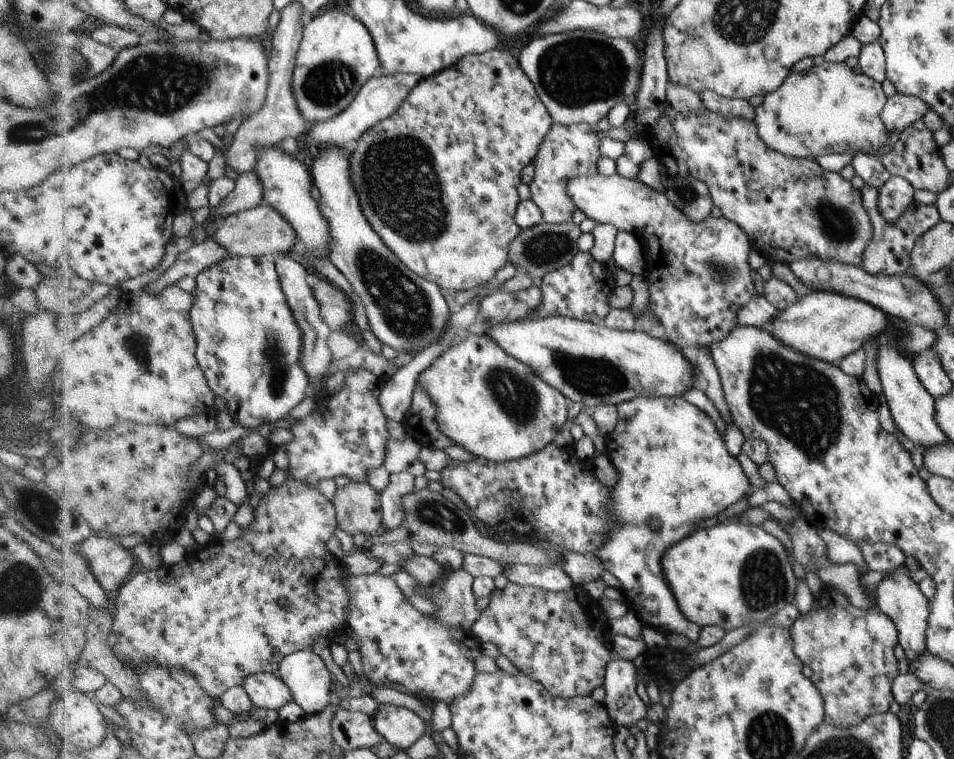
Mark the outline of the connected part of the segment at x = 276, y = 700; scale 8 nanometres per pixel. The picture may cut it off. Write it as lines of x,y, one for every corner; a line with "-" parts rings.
258,673
247,678
244,686
248,689
256,707
261,709
284,708
286,704
295,702
295,694
291,684
287,683
279,673

